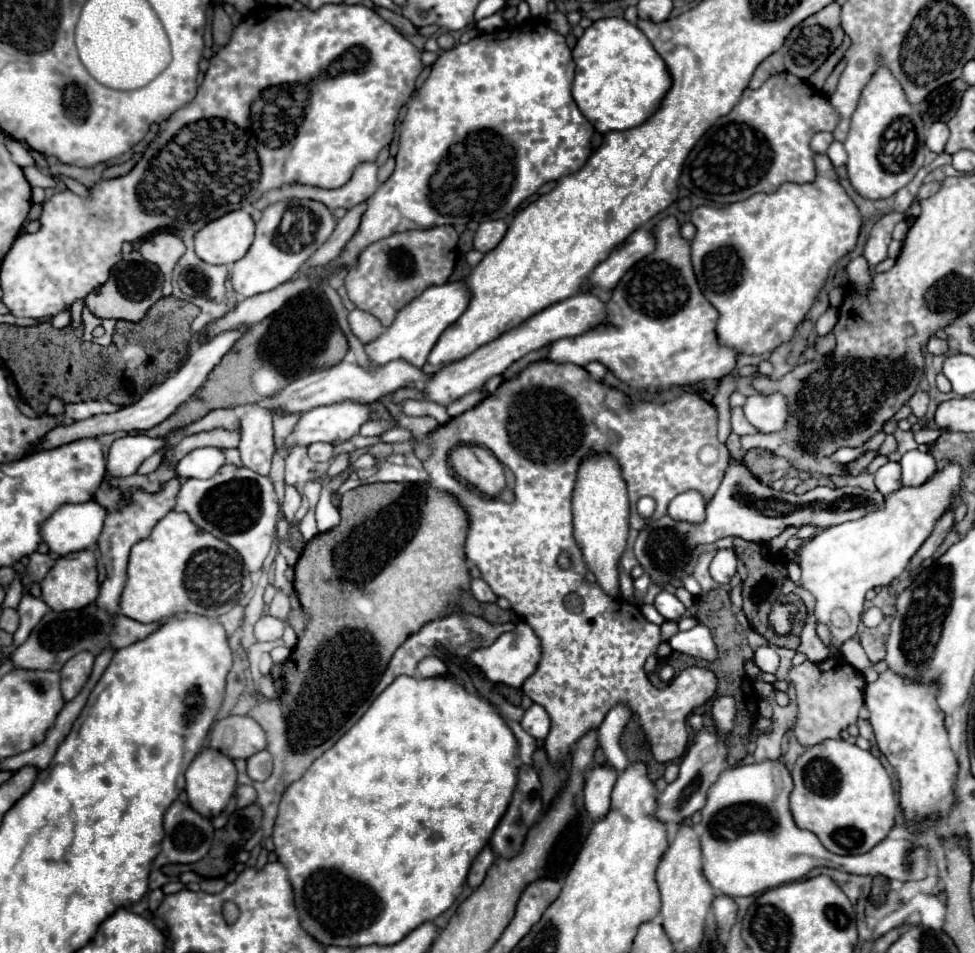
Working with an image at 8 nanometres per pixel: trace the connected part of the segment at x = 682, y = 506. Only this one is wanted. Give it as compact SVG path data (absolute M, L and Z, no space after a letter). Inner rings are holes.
M697 490L683 492L675 496L675 500L671 500L667 514L675 520L699 524L705 520L705 498Z

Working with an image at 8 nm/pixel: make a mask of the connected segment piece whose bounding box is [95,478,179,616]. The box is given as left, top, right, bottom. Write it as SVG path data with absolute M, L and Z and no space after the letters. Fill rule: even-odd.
M173 478L167 482L167 486L159 492L159 494L145 494L145 492L135 492L133 496L129 496L133 500L133 506L127 506L123 510L117 512L117 502L123 498L121 492L117 488L111 488L107 482L101 484L99 492L95 494L95 502L99 502L103 508L107 508L107 518L105 518L105 526L103 532L99 536L99 548L103 554L103 564L107 568L107 578L101 584L99 590L99 598L95 600L95 604L105 610L107 614L115 616L119 614L119 602L121 602L121 594L127 582L127 558L129 558L129 550L135 542L147 538L153 530L153 526L169 512L175 508L175 498L179 494L179 480Z

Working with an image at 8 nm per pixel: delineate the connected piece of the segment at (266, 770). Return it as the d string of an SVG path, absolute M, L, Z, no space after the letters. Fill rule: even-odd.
M267 750L257 752L247 760L247 774L251 780L267 780L271 774L271 754Z

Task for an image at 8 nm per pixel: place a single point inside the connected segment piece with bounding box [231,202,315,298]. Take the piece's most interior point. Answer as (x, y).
(264, 267)

